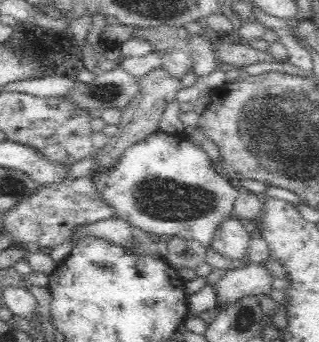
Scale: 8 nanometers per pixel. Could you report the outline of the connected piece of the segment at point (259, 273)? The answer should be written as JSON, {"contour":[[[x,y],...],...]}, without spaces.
{"contour":[[[251,261],[239,268],[227,270],[227,273],[212,285],[216,297],[214,309],[235,305],[235,302],[243,297],[253,297],[260,293],[269,295],[272,278],[266,266]]]}

